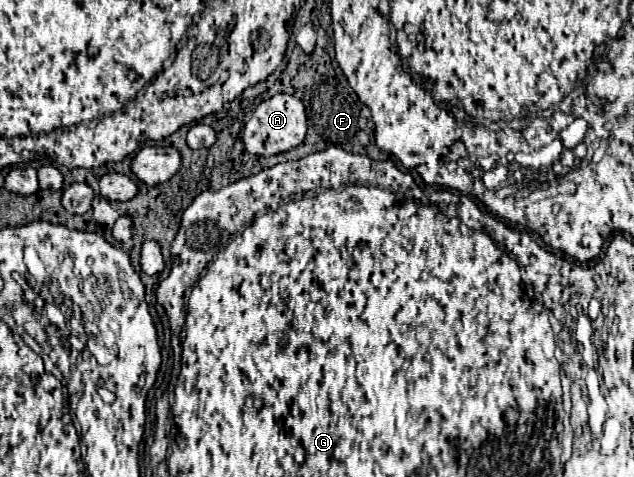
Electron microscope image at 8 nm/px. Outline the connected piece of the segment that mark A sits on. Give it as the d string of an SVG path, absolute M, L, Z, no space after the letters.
M274 94L272 98L262 100L242 130L242 142L246 150L256 156L274 156L292 150L304 140L304 136L306 136L306 110L304 104L292 94Z

